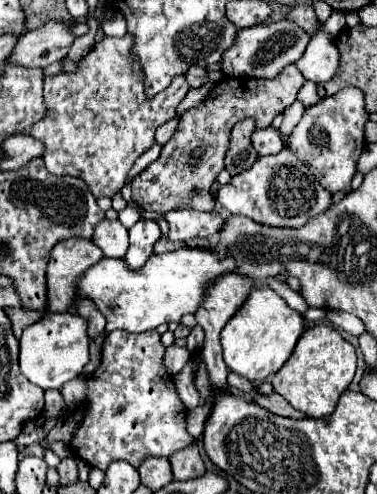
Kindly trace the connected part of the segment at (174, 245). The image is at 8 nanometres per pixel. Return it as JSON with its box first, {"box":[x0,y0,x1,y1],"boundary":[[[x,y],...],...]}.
{"box":[153,238,185,254],"boundary":[[[161,238],[155,248],[153,248],[153,254],[165,254],[165,252],[173,252],[173,250],[179,250],[179,248],[185,248],[183,242],[169,242],[167,238]]]}

